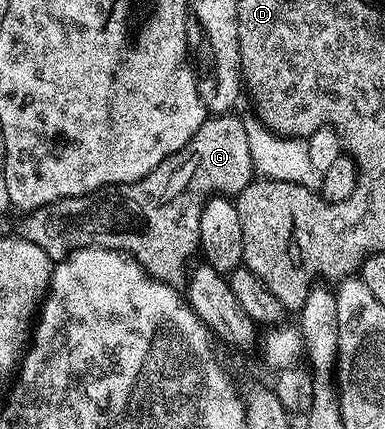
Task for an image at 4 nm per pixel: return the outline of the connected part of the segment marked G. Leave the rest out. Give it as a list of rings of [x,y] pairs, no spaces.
[[[237,115],[210,116],[200,131],[185,144],[182,152],[166,159],[141,181],[109,187],[87,197],[68,197],[24,214],[20,218],[20,237],[43,247],[50,259],[68,257],[76,249],[114,249],[134,257],[137,264],[143,266],[157,280],[174,287],[184,286],[187,270],[194,260],[192,257],[198,256],[201,247],[199,219],[203,207],[210,197],[242,193],[255,179],[251,147],[247,143],[246,122],[243,123],[233,116]]]

